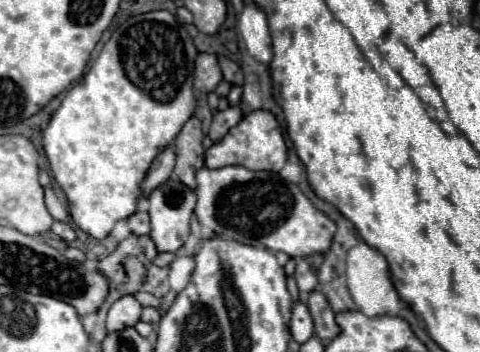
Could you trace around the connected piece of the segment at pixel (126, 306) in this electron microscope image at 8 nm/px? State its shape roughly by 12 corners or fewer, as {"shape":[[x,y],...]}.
{"shape":[[120,297],[108,311],[108,333],[134,327],[142,305]]}

